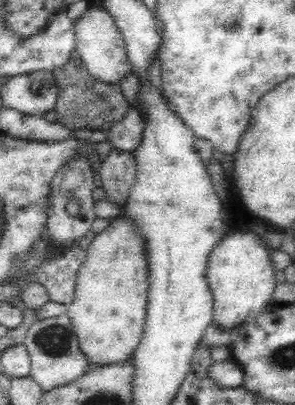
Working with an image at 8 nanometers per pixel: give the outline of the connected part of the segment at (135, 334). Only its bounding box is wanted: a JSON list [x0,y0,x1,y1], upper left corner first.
[68,214,148,369]

